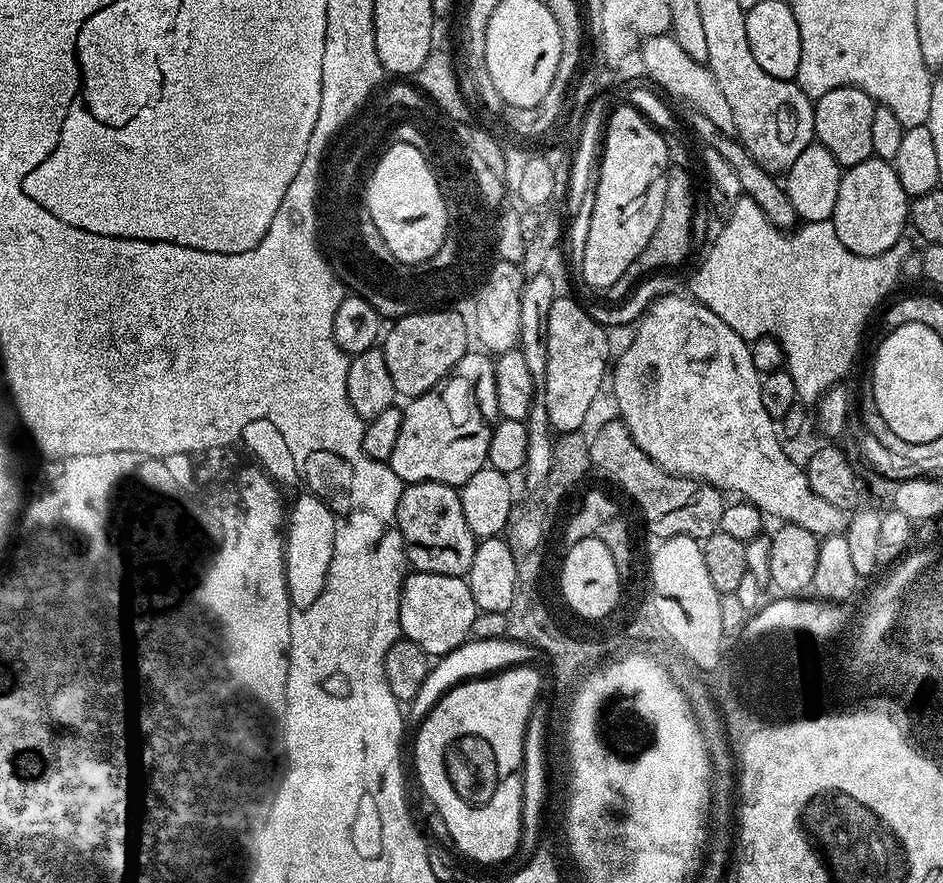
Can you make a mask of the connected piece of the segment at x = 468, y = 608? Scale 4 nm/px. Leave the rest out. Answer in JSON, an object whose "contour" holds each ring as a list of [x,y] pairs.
{"contour":[[[409,571],[400,588],[400,630],[403,639],[422,646],[422,650],[430,658],[441,658],[452,652],[469,639],[470,622],[474,622],[477,606],[470,594],[467,579],[462,576],[447,576],[433,572]]]}

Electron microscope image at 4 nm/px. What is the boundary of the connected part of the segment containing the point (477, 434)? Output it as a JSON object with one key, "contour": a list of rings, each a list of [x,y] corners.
{"contour":[[[469,350],[456,363],[447,378],[430,391],[407,401],[408,408],[403,409],[402,430],[398,430],[398,442],[394,442],[394,454],[390,461],[394,474],[398,474],[400,480],[408,484],[433,480],[439,484],[459,486],[474,478],[474,474],[478,474],[478,470],[487,465],[493,425],[490,420],[488,424],[484,416],[497,415],[493,363],[491,355],[480,350]]]}

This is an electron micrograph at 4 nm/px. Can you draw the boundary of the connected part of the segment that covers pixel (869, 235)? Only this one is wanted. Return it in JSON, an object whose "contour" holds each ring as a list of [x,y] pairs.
{"contour":[[[863,160],[841,175],[831,221],[846,250],[859,256],[882,254],[905,235],[909,220],[910,198],[902,190],[902,182],[898,182],[898,174],[889,161]]]}

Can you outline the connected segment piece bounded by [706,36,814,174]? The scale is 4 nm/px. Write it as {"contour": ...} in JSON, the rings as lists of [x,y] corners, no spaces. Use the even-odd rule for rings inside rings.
{"contour":[[[706,36],[706,54],[708,55],[708,68],[712,71],[713,78],[718,82],[718,90],[722,90],[722,98],[726,98],[726,103],[730,105],[730,110],[734,114],[734,126],[736,127],[736,136],[744,149],[750,153],[767,172],[773,174],[787,173],[788,167],[794,162],[794,158],[798,158],[798,154],[802,154],[802,150],[806,150],[809,144],[814,140],[814,107],[810,97],[797,86],[796,83],[790,80],[779,80],[770,74],[766,74],[766,70],[762,70],[762,66],[758,66],[754,54],[750,54],[750,42],[746,42],[746,36]]]}

